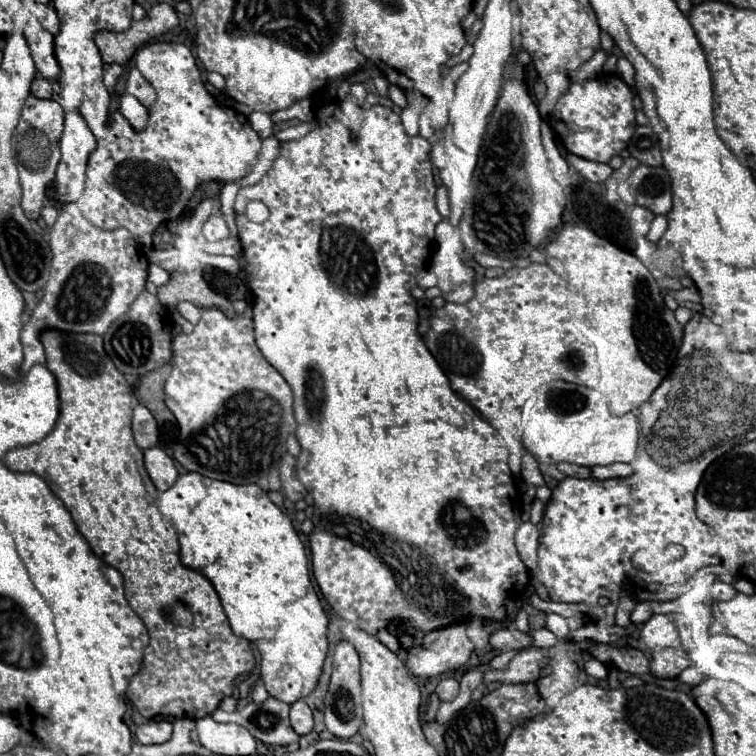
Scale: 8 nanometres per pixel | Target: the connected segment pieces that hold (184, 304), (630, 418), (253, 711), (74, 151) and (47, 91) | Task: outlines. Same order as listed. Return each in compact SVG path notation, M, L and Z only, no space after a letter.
M181 301L181 303L175 307L175 311L177 311L183 319L187 319L189 323L193 323L193 325L197 325L197 321L201 321L201 309L199 309L197 305L189 303L189 301Z
M565 381L541 383L537 391L527 397L523 409L513 413L501 411L489 423L525 443L525 447L543 463L569 461L585 467L631 463L637 455L641 439L639 417L635 413L625 413L619 417L611 413L607 397L603 397L599 391Z
M267 697L263 703L249 699L233 713L227 713L219 707L211 713L211 717L219 723L239 723L257 741L269 745L289 745L299 739L289 725L289 705L275 697Z
M69 111L65 115L65 129L63 129L63 135L59 139L59 149L61 149L61 161L59 161L59 165L55 169L53 179L47 183L45 193L47 193L49 199L53 199L61 207L65 207L67 203L73 203L73 201L79 201L81 199L87 157L95 149L95 137L93 137L93 133L89 131L89 127L85 125L85 121L75 111Z
M45 77L35 79L35 81L31 83L31 93L33 93L35 97L39 97L39 99L51 99L51 95L53 95L51 81L45 79Z

